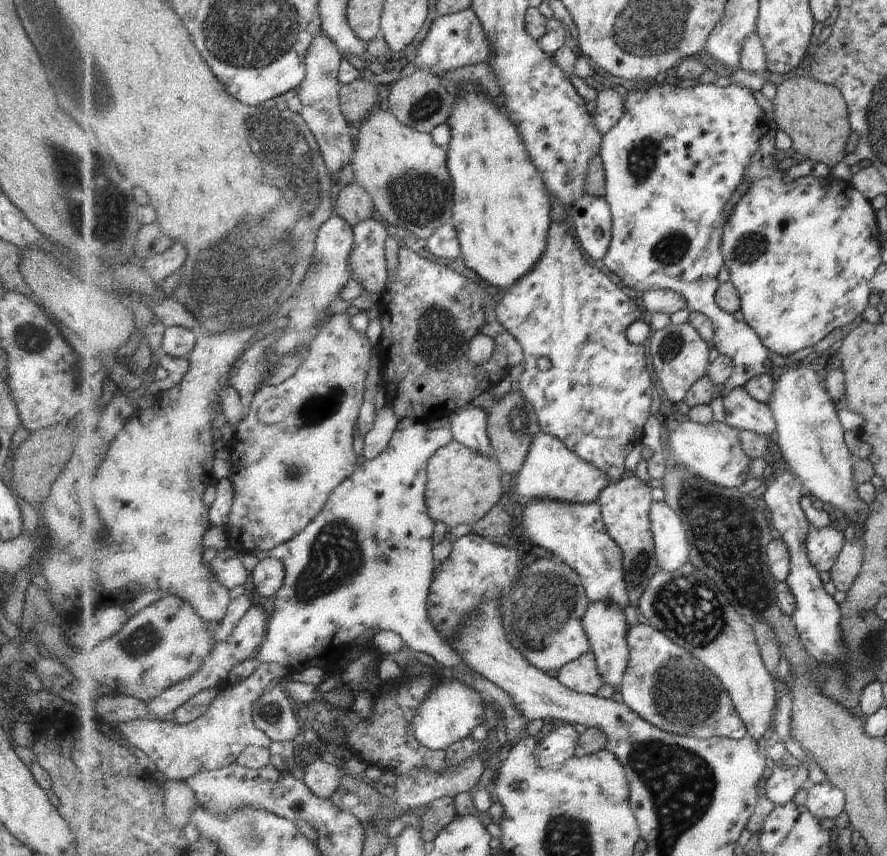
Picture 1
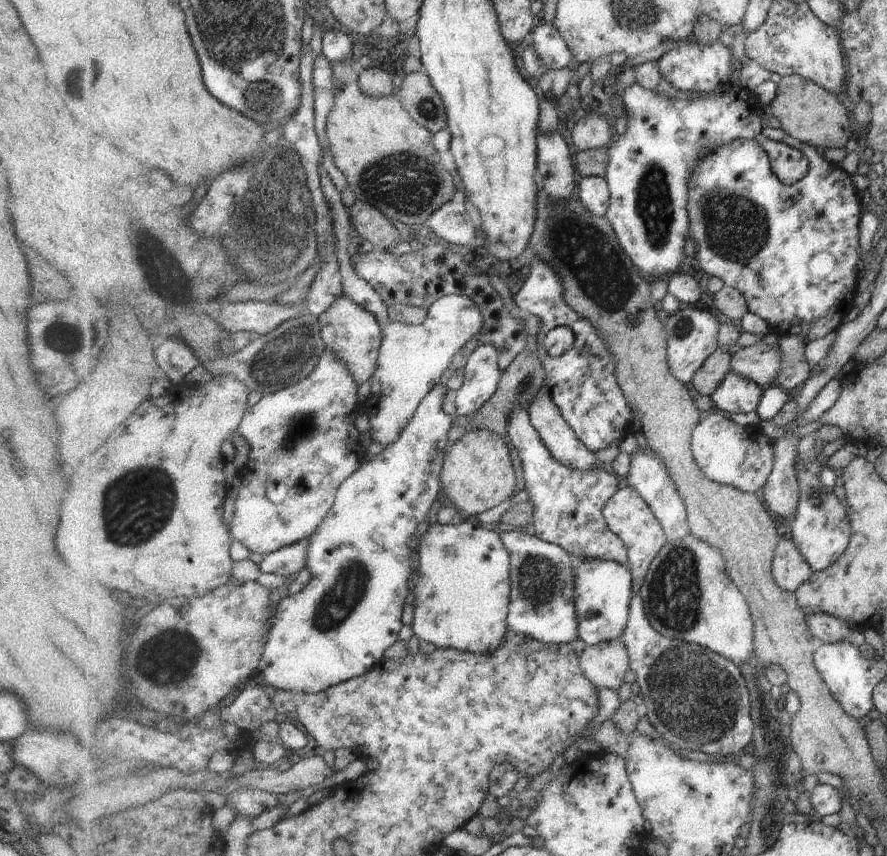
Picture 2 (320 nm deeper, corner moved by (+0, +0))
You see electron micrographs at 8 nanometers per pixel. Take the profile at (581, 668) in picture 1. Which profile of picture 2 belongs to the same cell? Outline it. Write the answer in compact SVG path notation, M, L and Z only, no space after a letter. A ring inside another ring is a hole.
M622 639L597 646L589 645L581 654L580 666L581 672L596 685L599 691L603 688L617 691L619 686L624 683L625 674L630 670L628 649L625 648Z

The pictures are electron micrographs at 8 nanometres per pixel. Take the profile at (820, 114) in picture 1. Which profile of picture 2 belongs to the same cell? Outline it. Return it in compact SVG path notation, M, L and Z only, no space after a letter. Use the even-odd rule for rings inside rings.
M800 75L785 76L778 83L778 95L771 103L770 112L781 120L785 133L818 149L845 148L845 144L856 136L856 125L851 123L850 111L844 97L806 80Z

